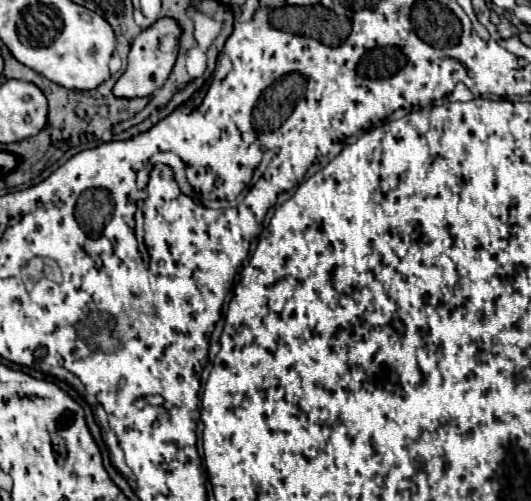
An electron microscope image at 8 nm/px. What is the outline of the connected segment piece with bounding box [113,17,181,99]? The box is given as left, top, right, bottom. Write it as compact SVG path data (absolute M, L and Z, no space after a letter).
M169 17L159 19L155 25L147 27L145 31L141 31L137 35L135 43L131 45L127 69L117 79L117 83L113 87L113 95L117 99L135 99L135 97L149 97L155 89L159 89L167 81L167 77L169 77L169 73L171 73L171 69L175 65L179 33L181 33L181 29Z

